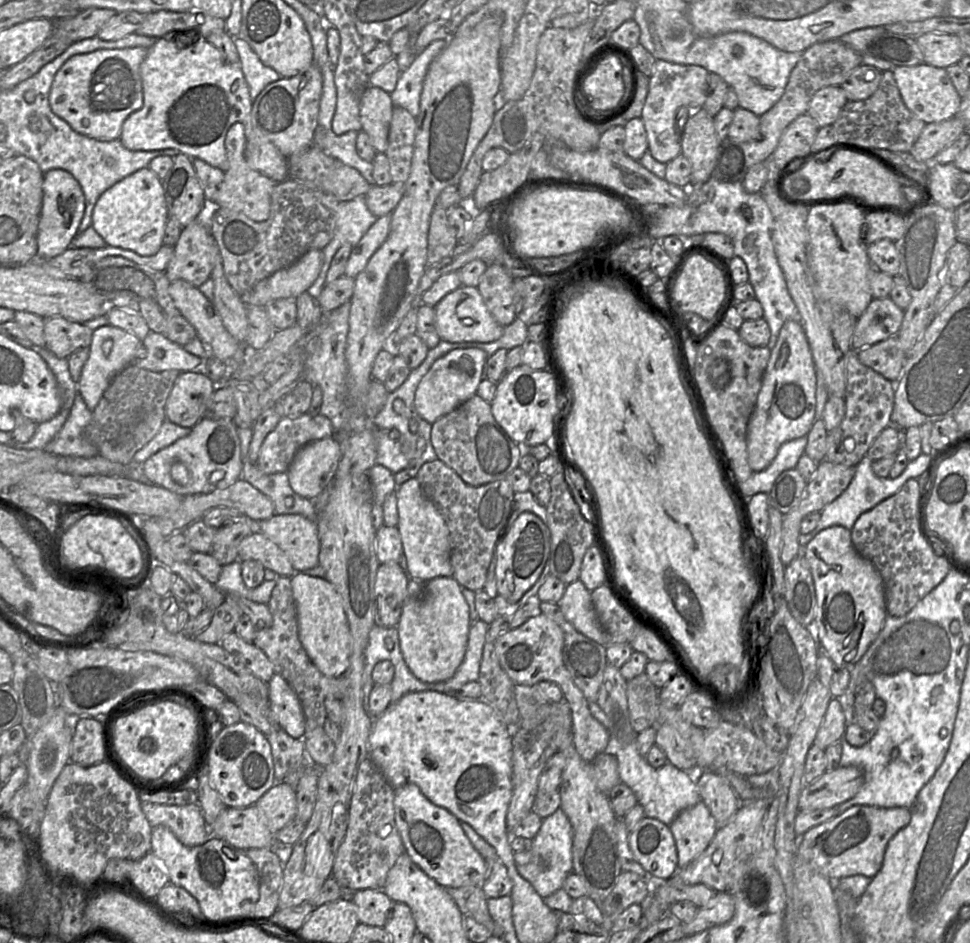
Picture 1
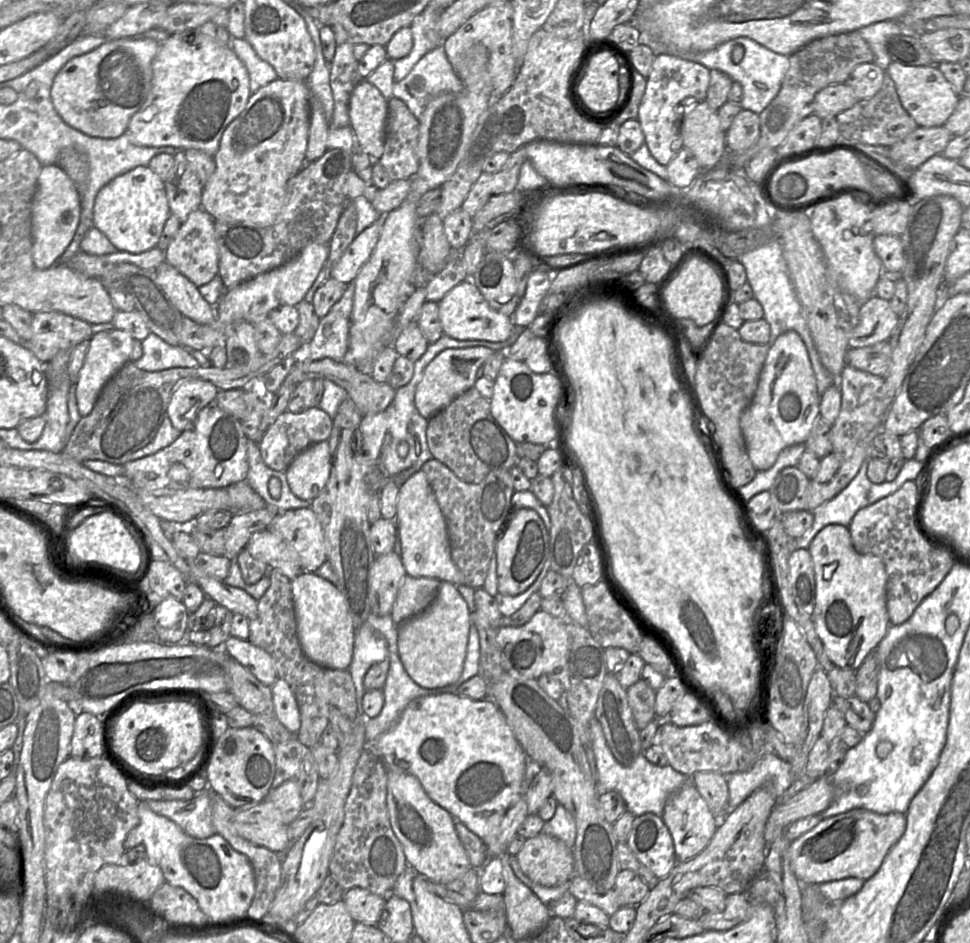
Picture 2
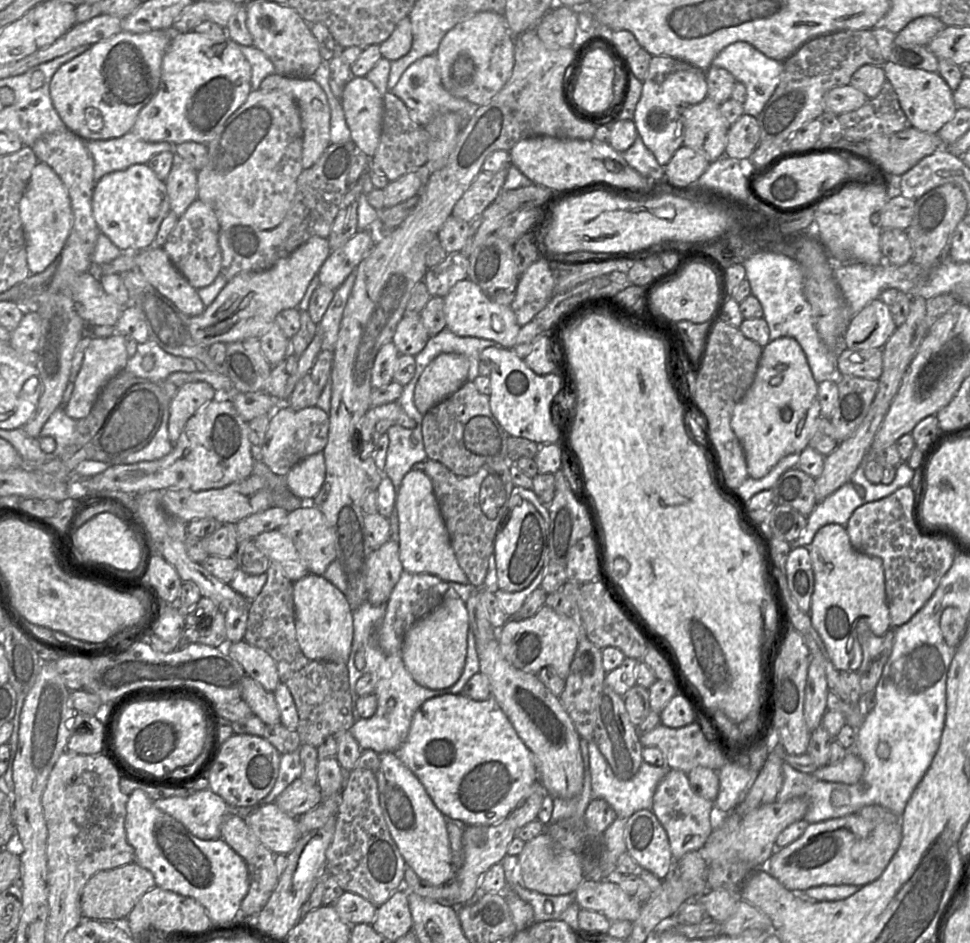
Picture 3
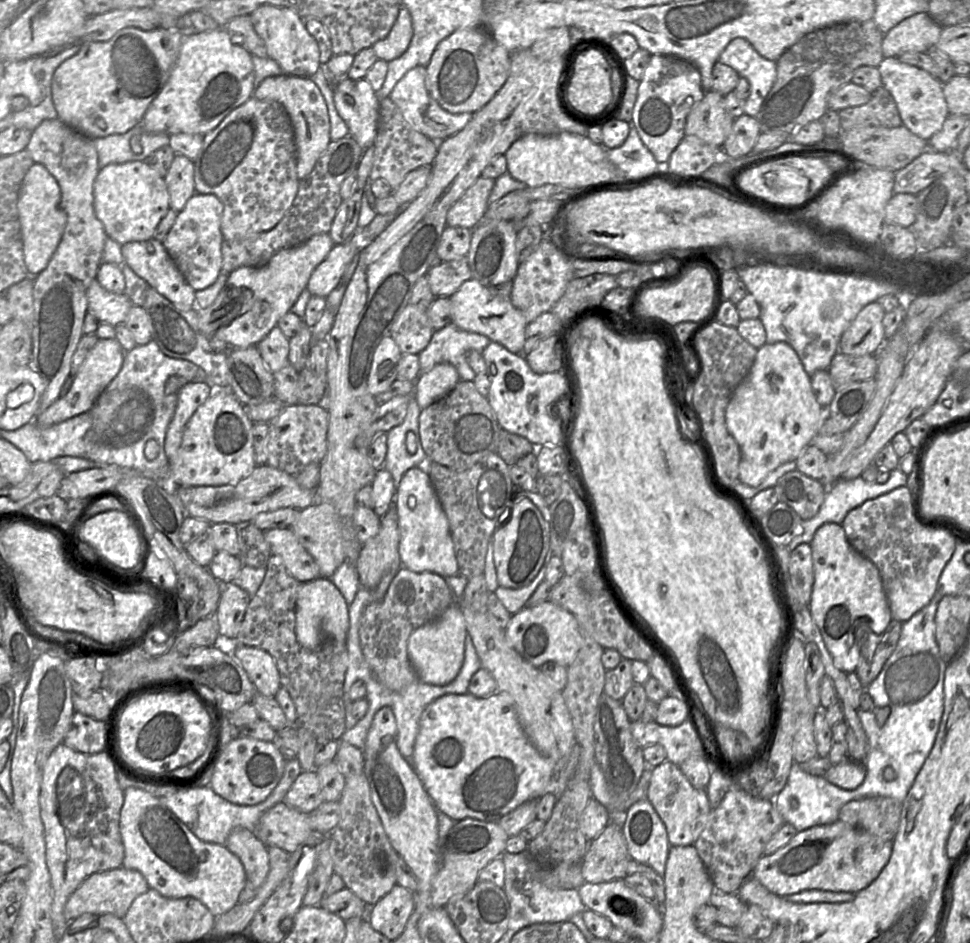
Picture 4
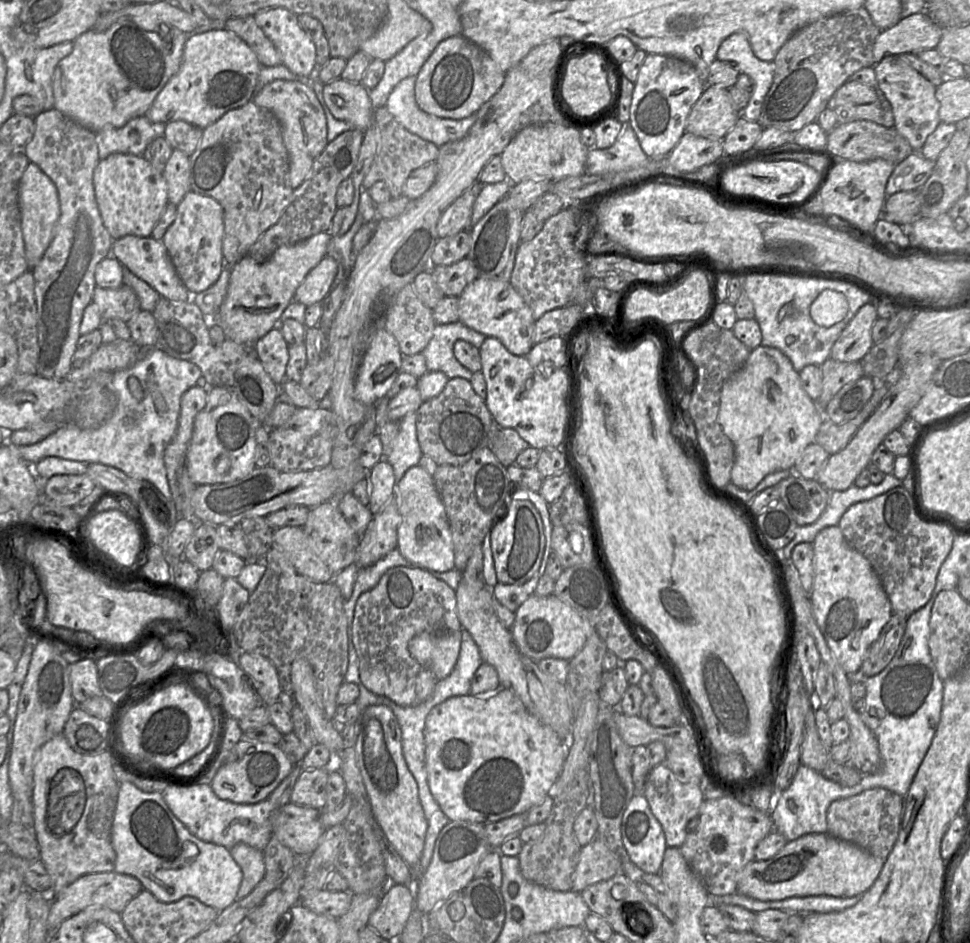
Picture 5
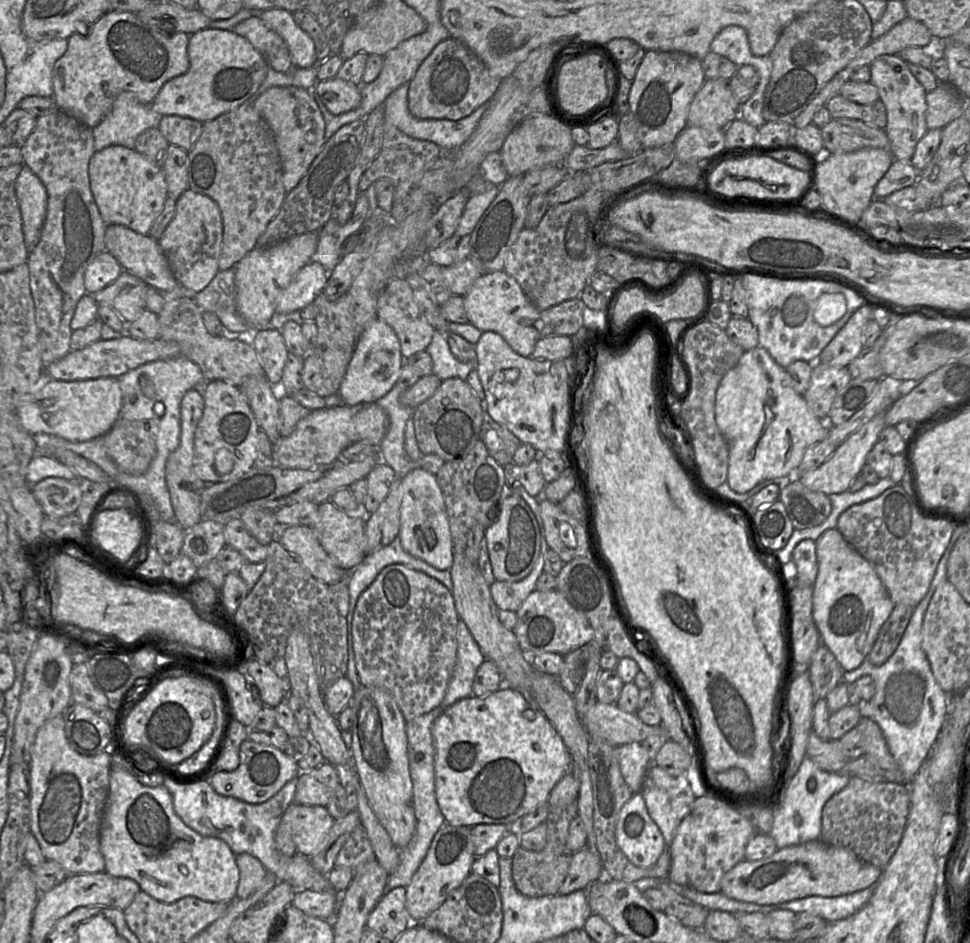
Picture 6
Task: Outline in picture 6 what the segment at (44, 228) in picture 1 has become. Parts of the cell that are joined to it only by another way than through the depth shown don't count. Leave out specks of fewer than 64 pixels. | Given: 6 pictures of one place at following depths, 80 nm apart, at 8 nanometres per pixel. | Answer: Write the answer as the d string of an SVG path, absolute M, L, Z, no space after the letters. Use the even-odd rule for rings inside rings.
M23 166L15 184L22 217L24 243L28 252L38 244L46 216L47 192L41 180L28 166Z

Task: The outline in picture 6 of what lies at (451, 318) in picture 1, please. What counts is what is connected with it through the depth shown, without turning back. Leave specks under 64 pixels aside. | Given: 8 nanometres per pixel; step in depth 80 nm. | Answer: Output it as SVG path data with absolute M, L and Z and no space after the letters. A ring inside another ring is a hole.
M505 271L482 274L463 296L468 321L480 331L496 332L517 354L529 357L540 335L540 310L533 305L519 283Z

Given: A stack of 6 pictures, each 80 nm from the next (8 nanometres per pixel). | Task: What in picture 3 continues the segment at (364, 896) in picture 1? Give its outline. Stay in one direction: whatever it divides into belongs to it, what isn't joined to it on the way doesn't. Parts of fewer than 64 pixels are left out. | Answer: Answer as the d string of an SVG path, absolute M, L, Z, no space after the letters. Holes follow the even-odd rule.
M345 891L335 902L334 908L340 918L349 925L372 924L377 907L358 894Z

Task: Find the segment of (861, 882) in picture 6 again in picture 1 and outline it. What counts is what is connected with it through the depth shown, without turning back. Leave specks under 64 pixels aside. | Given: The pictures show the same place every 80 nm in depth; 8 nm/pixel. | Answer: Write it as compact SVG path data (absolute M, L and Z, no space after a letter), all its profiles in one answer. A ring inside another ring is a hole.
M854 806L808 830L798 839L798 854L815 865L830 880L854 875L873 878L882 867L889 841L905 828L910 820L910 808Z

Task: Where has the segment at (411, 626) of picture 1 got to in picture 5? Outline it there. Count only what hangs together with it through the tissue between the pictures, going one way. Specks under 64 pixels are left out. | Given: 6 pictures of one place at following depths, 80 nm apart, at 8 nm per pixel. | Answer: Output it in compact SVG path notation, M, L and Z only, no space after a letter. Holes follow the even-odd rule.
M424 631L409 641L408 650L437 680L443 680L451 674L458 661L461 639L461 631Z

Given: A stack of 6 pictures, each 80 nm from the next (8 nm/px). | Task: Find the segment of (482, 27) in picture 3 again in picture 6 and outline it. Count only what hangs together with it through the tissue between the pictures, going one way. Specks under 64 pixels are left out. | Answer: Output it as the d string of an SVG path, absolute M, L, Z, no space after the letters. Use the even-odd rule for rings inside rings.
M449 37L436 45L409 82L408 109L418 119L460 120L488 102L497 91L501 81L490 74L484 62L463 42Z

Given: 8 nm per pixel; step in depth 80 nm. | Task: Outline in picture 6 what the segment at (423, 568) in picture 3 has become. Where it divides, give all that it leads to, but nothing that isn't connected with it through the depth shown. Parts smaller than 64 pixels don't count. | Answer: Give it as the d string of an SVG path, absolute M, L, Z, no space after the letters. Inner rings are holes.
M415 467L400 479L400 531L403 549L438 570L450 570L454 545L445 501L436 475Z

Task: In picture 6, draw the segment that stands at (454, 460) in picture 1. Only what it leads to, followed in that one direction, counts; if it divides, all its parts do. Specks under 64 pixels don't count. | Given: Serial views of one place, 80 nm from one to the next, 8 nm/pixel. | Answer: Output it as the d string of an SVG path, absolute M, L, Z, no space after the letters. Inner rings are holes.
M459 378L443 380L437 391L413 412L415 436L422 454L436 454L445 462L463 458L479 440L482 402L469 384Z

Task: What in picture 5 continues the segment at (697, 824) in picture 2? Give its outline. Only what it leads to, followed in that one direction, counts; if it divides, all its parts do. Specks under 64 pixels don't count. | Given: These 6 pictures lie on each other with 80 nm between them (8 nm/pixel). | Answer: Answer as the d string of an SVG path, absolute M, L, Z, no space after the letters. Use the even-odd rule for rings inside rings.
M664 764L653 767L646 779L643 795L649 807L662 826L667 847L680 848L687 836L688 822L697 816L701 803L704 800L705 781L700 784L686 784Z

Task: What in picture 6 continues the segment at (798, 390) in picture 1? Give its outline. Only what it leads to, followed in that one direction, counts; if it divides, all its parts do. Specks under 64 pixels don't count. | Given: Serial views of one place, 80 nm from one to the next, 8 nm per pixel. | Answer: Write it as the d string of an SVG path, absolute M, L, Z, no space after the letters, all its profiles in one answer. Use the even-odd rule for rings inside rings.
M760 346L745 351L739 359L737 365L730 369L720 381L715 397L715 421L721 434L727 442L729 450L728 474L726 482L729 484L730 488L737 493L747 493L765 480L793 479L797 474L797 468L802 461L806 449L827 438L829 430L829 424L827 424L825 420L817 418L807 405L804 397L794 390L792 387L791 378L785 368L779 365L769 352Z

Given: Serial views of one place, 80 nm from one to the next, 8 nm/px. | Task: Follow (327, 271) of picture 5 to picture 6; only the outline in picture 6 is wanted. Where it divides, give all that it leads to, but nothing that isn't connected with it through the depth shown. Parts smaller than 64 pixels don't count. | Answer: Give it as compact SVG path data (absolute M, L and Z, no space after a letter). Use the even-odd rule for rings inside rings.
M309 263L301 268L288 287L277 300L275 312L286 314L300 311L314 302L323 292L328 280L324 267L318 263Z

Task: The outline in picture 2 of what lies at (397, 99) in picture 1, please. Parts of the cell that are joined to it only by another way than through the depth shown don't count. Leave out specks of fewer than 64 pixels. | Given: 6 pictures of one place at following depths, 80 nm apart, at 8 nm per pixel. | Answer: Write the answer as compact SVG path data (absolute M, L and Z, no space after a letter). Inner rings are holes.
M440 45L423 56L406 77L394 83L392 95L401 99L418 119L431 98L463 89L463 82L454 72L443 45Z

